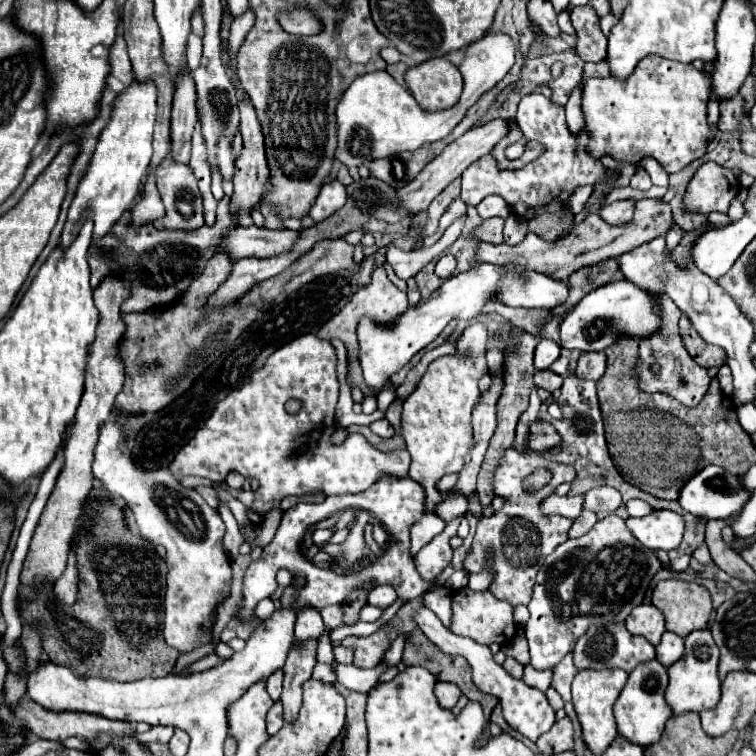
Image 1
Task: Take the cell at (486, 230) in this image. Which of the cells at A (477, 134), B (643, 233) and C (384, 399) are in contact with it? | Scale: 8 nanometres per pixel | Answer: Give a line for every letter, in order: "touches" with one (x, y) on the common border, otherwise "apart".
A: apart
B: touches (491, 243)
C: apart

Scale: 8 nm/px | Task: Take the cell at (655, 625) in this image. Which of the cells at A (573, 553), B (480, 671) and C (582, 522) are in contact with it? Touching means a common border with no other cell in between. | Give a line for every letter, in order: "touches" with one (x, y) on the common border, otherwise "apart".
A: touches (631, 611)
B: apart
C: apart

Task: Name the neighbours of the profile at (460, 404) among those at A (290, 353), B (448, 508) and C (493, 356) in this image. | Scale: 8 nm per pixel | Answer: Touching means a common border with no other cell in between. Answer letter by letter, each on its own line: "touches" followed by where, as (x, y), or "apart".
A: touches (410, 460)
B: touches (436, 513)
C: touches (486, 362)

